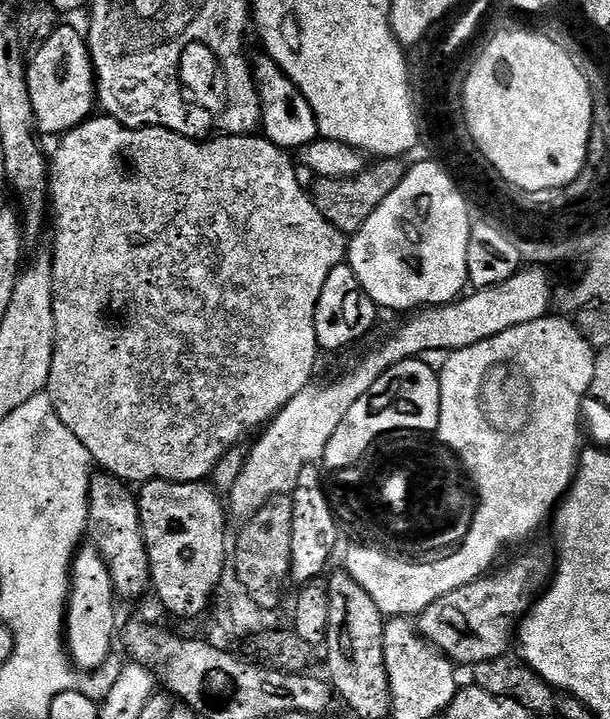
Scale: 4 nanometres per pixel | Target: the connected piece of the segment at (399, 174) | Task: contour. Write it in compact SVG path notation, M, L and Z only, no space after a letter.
M380 158L373 168L372 165L365 167L363 172L347 180L317 179L317 184L310 188L310 195L318 214L322 214L322 218L326 218L326 222L333 224L339 232L354 234L402 182L406 171L406 164L402 161L400 158Z

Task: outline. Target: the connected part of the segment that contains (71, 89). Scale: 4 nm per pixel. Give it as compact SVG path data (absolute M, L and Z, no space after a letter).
M58 27L37 48L40 49L33 56L31 53L26 64L30 102L34 106L37 129L45 137L56 138L93 115L98 104L96 69L92 67L92 54L81 29L79 32L76 28Z

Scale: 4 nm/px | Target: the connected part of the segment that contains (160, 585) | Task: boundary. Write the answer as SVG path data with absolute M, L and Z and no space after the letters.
M150 480L143 485L138 492L138 503L140 505L140 525L142 526L142 538L146 546L146 554L150 562L150 574L152 575L151 591L156 592L156 596L160 599L160 604L172 616L177 616L180 620L192 620L195 616L200 616L208 608L208 603L212 600L212 595L218 592L220 587L220 579L222 578L223 570L226 561L230 556L230 544L224 541L224 512L226 516L226 508L220 505L217 489L208 482L197 482L194 484L180 484L176 480Z

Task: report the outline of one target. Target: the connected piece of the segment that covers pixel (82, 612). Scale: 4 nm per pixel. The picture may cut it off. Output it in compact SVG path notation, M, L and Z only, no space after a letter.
M92 546L81 547L72 561L72 590L66 609L66 651L77 669L98 669L113 655L112 635L118 632L115 602L112 579L100 553Z

